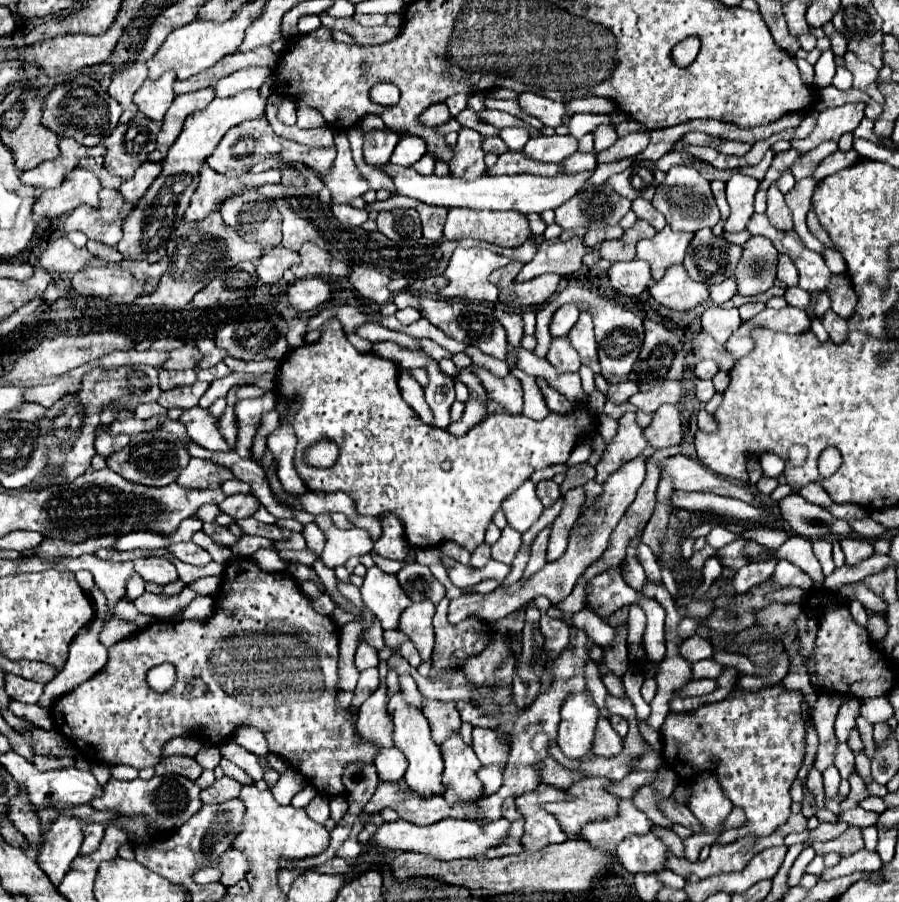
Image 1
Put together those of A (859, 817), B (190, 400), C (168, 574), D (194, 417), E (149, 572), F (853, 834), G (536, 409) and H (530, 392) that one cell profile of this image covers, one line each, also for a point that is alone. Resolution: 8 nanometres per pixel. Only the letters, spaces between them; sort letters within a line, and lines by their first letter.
A
B
C E
D
F
G H

